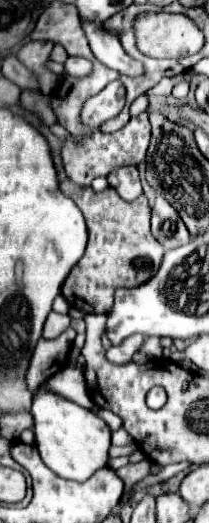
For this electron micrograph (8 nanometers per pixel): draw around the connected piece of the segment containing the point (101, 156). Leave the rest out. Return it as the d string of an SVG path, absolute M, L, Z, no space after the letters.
M140 113L138 117L132 117L120 131L104 135L104 133L96 133L90 131L88 137L84 139L84 145L76 145L76 141L68 141L62 149L62 163L66 169L66 175L70 181L74 181L76 185L84 185L90 187L90 181L96 177L108 177L108 173L112 173L118 167L124 165L134 165L138 167L144 157L146 157L146 149L148 149L148 141L150 141L150 123L148 123L148 113Z

